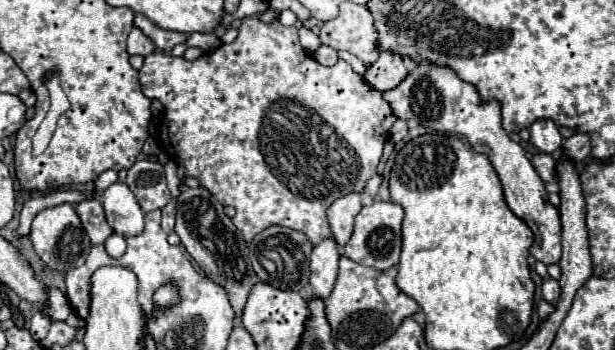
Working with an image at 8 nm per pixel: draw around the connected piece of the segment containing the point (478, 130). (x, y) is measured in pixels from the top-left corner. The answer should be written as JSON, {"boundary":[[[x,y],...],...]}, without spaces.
{"boundary":[[[421,60],[405,80],[393,90],[385,92],[385,100],[401,120],[417,120],[425,128],[465,136],[475,152],[487,154],[505,192],[507,206],[519,216],[535,234],[531,254],[543,264],[557,264],[561,260],[561,218],[559,210],[547,200],[547,190],[525,150],[509,138],[501,126],[501,104],[497,100],[483,100],[477,88],[463,82],[451,68]]]}

